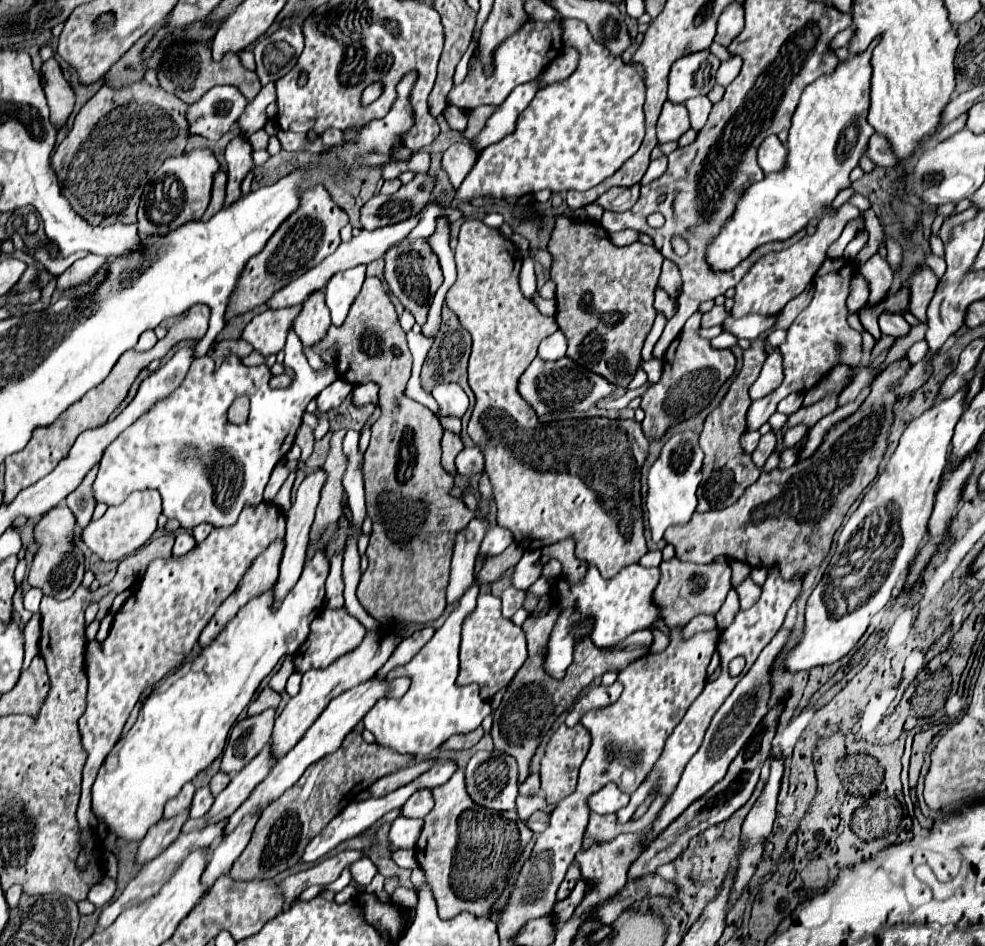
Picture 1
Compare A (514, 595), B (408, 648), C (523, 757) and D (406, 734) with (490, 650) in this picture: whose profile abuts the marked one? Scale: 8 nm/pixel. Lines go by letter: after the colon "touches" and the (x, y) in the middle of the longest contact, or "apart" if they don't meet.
A: touches (500, 610)
B: apart
C: touches (526, 656)
D: touches (459, 656)

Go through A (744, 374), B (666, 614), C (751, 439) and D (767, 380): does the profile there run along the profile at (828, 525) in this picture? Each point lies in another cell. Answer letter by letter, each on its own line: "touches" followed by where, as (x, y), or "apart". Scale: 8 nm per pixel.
A: touches (725, 507)
B: touches (693, 561)
C: apart
D: apart

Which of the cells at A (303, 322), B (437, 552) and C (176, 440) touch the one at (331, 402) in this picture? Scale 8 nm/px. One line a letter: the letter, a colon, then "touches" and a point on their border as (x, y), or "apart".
A: apart
B: touches (346, 381)
C: touches (327, 385)

